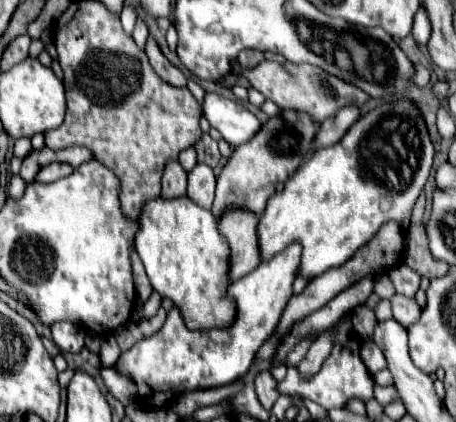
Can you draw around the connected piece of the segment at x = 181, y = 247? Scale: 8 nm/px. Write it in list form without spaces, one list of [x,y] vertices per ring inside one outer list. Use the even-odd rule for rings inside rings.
[[[182,196],[174,202],[166,202],[164,198],[156,198],[154,202],[146,204],[142,210],[140,230],[136,234],[136,252],[146,266],[146,274],[150,278],[152,288],[162,296],[174,302],[180,310],[184,324],[190,330],[212,330],[212,328],[228,328],[236,316],[236,304],[226,294],[230,286],[230,246],[226,238],[220,234],[216,226],[216,218],[210,210],[202,210],[190,198]]]

